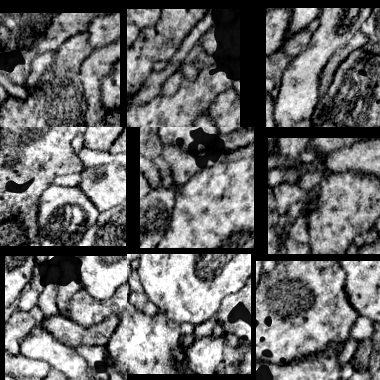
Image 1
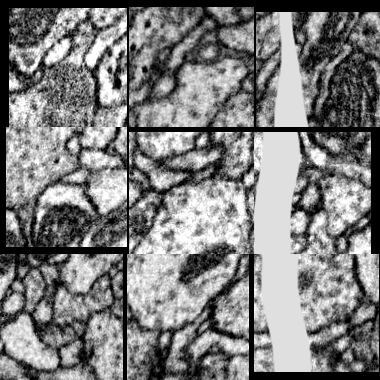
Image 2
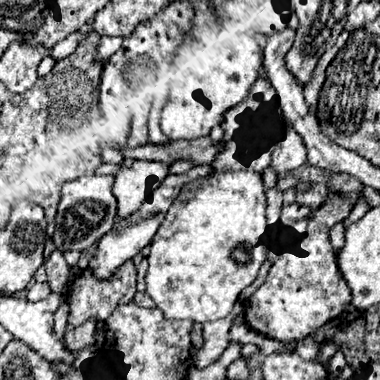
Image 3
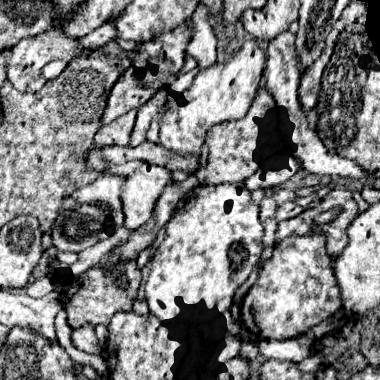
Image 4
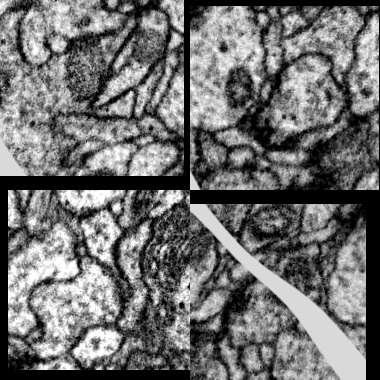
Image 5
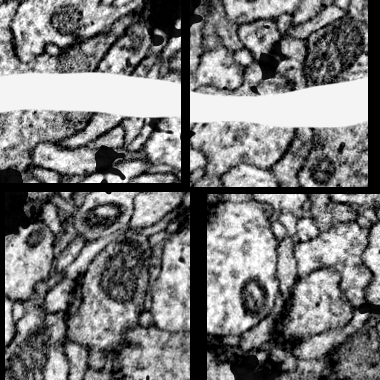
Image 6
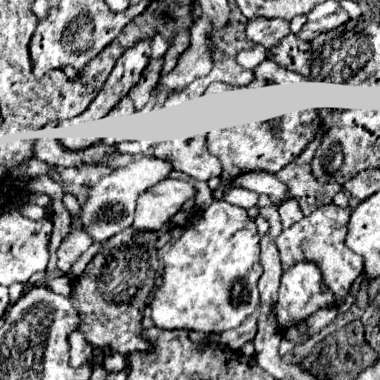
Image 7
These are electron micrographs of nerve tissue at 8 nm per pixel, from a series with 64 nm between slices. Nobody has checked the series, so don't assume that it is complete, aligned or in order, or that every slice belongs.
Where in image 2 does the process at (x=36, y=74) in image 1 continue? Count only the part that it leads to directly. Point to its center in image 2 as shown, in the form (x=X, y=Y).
(x=60, y=50)

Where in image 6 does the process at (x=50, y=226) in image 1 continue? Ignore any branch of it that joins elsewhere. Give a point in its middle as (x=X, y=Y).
(x=107, y=209)

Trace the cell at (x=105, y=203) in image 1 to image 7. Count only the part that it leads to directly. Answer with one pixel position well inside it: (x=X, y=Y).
(x=155, y=209)

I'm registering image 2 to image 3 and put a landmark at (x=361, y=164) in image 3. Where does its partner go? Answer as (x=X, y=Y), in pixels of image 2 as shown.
(x=361, y=171)

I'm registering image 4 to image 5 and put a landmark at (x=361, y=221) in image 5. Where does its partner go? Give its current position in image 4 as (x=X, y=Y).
(x=184, y=210)

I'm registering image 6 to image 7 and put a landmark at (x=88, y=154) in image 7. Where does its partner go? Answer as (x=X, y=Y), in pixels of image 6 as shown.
(x=79, y=156)

